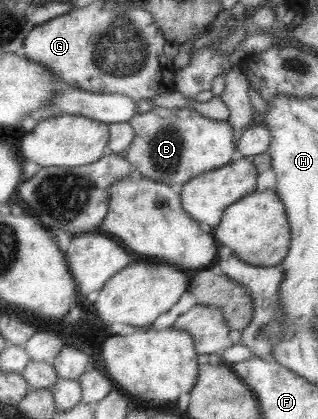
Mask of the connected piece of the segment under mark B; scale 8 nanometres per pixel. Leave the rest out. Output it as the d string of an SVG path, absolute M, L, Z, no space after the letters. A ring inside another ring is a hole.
M153 107L152 110L145 113L137 112L131 120L128 120L128 123L133 127L135 136L123 154L125 160L141 176L153 179L157 183L164 183L177 190L183 188L195 176L230 164L233 161L233 154L237 150L233 141L233 127L227 121L205 118L191 108L167 110Z

